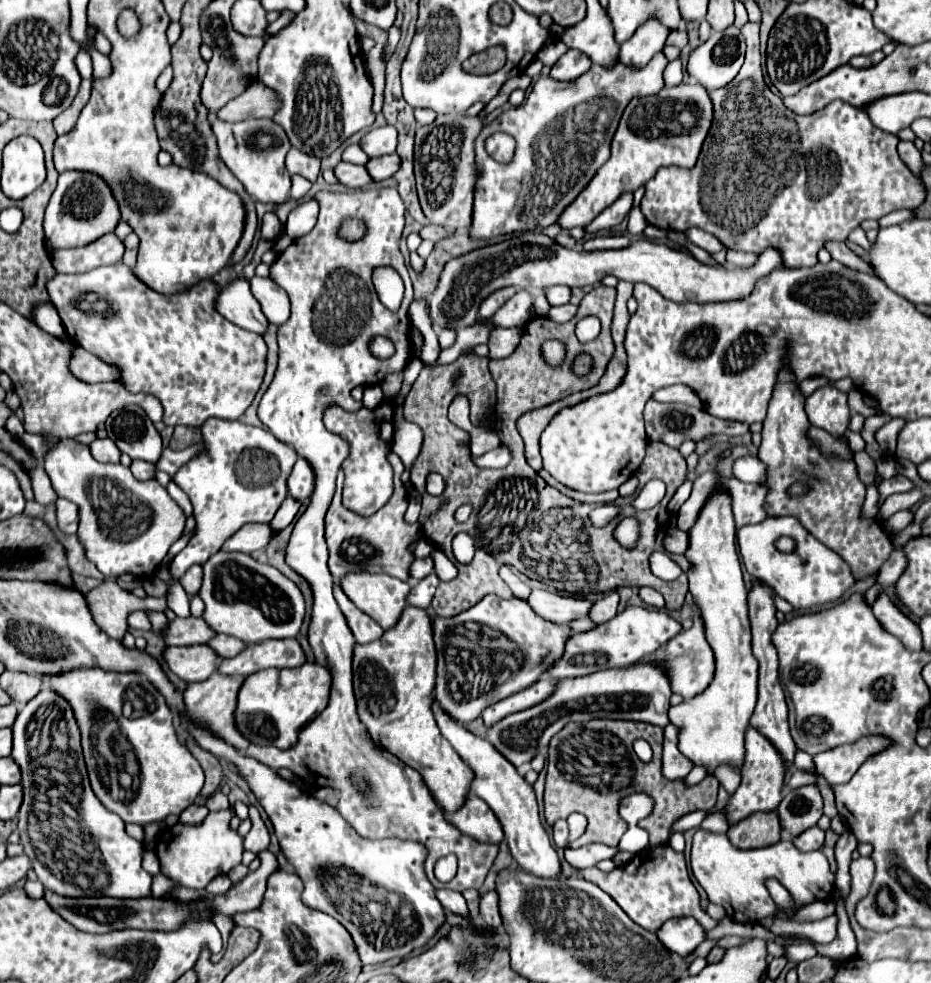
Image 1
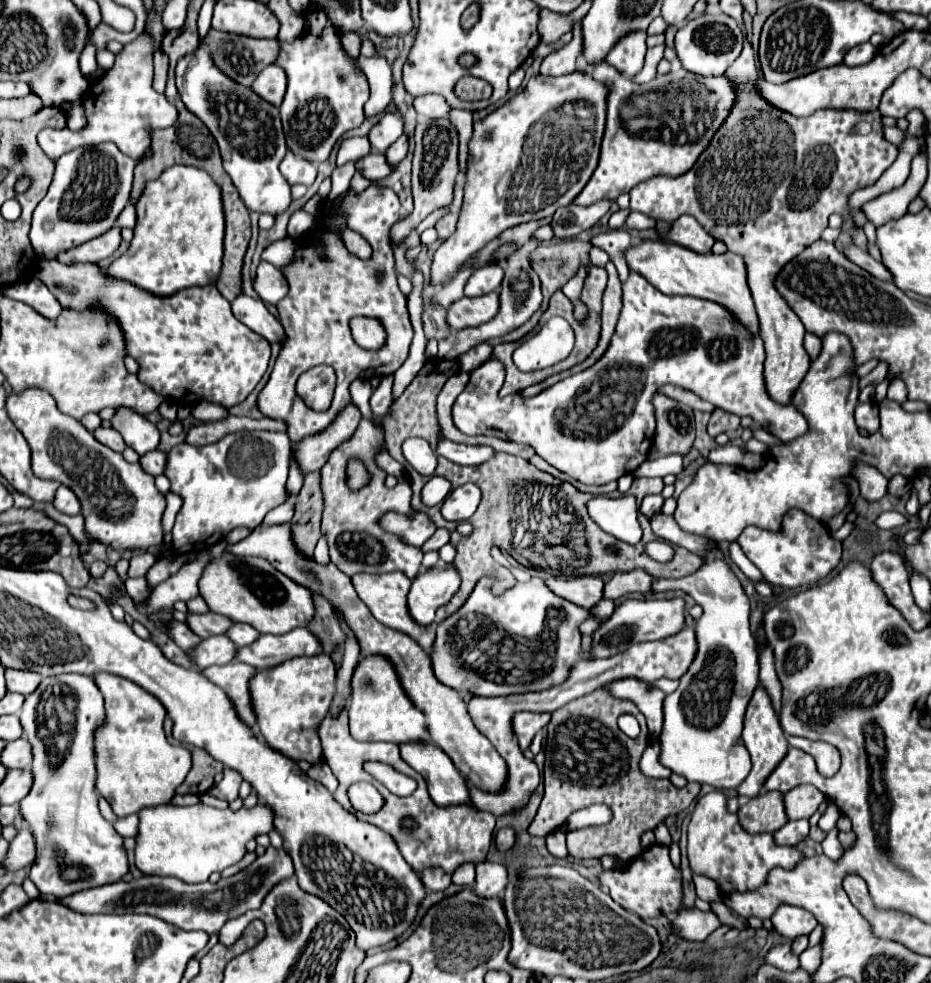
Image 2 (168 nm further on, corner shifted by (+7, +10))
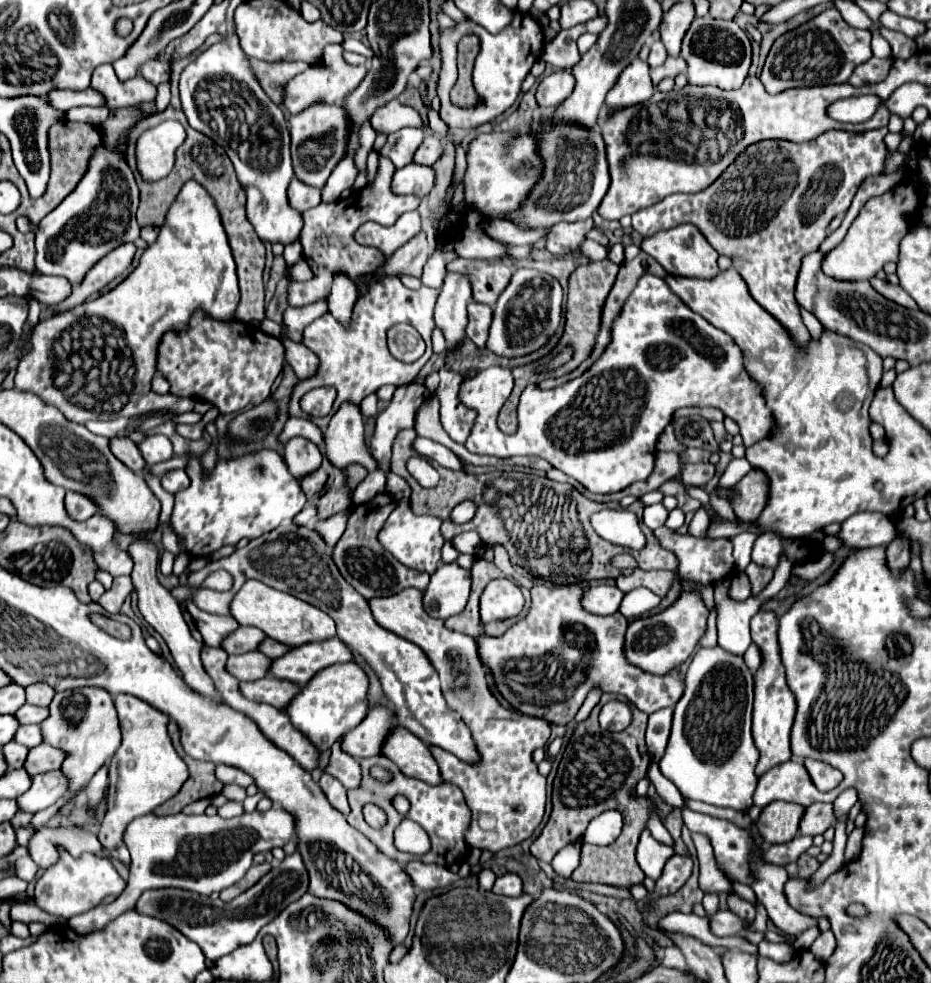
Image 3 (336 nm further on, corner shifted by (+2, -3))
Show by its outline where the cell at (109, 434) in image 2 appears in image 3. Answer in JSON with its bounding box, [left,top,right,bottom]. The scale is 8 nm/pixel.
[110,438,146,472]

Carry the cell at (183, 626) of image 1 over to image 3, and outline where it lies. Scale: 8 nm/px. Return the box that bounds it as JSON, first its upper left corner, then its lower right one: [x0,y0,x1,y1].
[222,626,266,654]

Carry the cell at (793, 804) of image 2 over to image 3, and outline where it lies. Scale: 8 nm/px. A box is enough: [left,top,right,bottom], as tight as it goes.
[800,804,834,836]

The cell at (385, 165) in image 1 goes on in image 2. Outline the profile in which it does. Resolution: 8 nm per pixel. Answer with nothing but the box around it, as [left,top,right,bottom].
[385,135,407,165]

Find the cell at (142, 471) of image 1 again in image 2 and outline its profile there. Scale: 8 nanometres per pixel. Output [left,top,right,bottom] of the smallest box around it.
[139,451,165,475]

